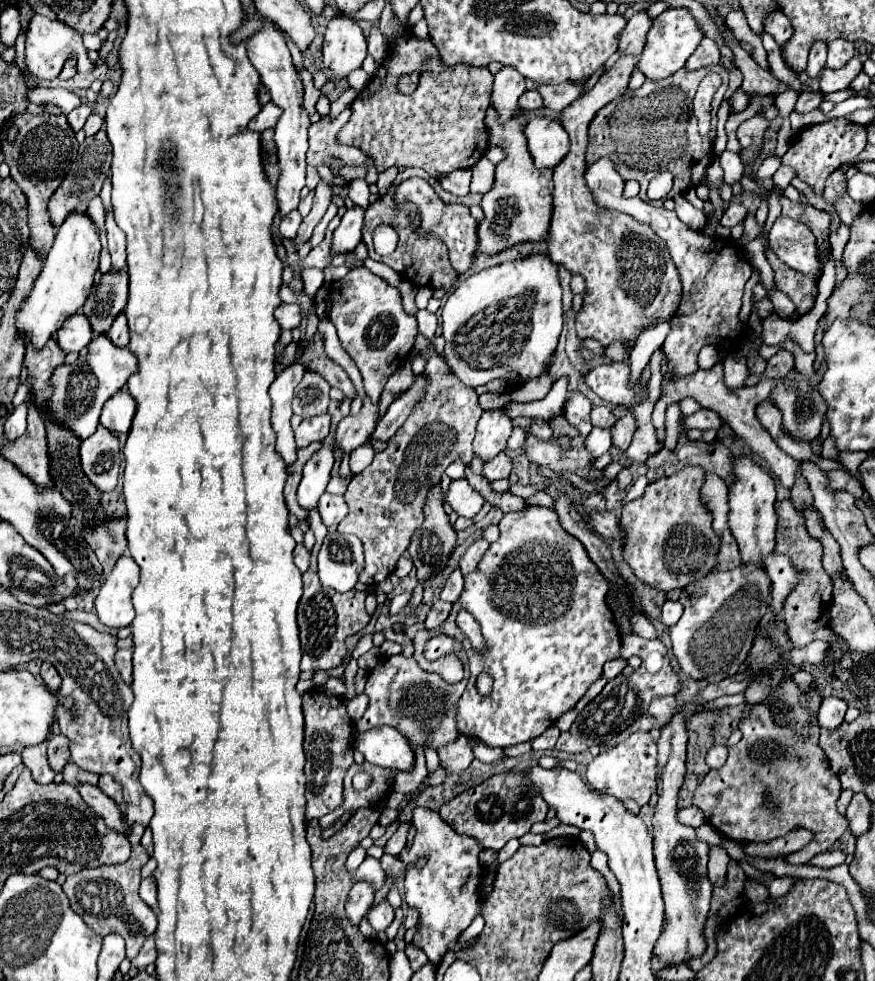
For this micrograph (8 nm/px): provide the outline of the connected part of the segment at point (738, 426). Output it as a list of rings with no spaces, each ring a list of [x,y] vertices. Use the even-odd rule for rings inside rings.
[[[663,355],[663,361],[661,361],[661,375],[663,375],[663,379],[665,379],[665,389],[663,389],[663,395],[665,395],[665,397],[659,399],[659,403],[655,405],[655,411],[653,411],[653,425],[657,427],[659,433],[665,431],[665,411],[667,411],[667,407],[669,407],[671,403],[677,403],[677,401],[683,399],[683,397],[693,397],[693,399],[697,399],[697,403],[699,403],[701,407],[719,413],[719,415],[727,421],[727,425],[751,447],[751,451],[757,453],[759,457],[763,457],[763,459],[769,463],[769,467],[771,467],[771,471],[775,473],[775,477],[777,477],[785,487],[789,487],[789,489],[793,487],[793,479],[795,479],[795,473],[797,473],[797,465],[799,465],[799,463],[797,463],[793,457],[789,457],[787,453],[783,453],[783,451],[775,445],[773,437],[761,427],[759,419],[755,417],[755,407],[757,407],[761,401],[765,401],[765,395],[769,395],[769,391],[775,387],[775,379],[763,379],[763,381],[761,381],[759,385],[755,385],[755,387],[729,389],[729,387],[723,383],[723,363],[711,367],[709,371],[699,369],[697,373],[687,375],[687,377],[673,377],[673,375],[669,373],[669,369],[667,369],[667,357],[665,357],[665,355]]]

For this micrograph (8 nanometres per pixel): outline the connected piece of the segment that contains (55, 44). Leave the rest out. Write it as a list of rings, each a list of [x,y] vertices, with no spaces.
[[[35,15],[29,23],[29,31],[27,31],[27,41],[25,41],[25,65],[29,69],[31,75],[35,75],[37,79],[43,79],[43,81],[49,81],[49,79],[55,79],[61,69],[63,69],[63,63],[65,59],[75,51],[83,69],[81,73],[89,73],[95,69],[95,65],[89,61],[87,57],[87,49],[83,47],[83,41],[81,41],[81,35],[77,35],[77,31],[73,31],[71,27],[65,27],[61,21],[57,19],[51,19],[51,17],[43,17],[43,15]]]

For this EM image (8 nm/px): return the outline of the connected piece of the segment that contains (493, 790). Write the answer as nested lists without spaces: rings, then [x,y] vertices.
[[[509,771],[493,775],[491,779],[459,793],[451,801],[443,803],[439,815],[445,823],[449,823],[457,833],[465,833],[481,845],[481,849],[501,851],[505,843],[513,837],[523,837],[529,833],[531,825],[537,821],[545,821],[547,803],[539,795],[535,787],[517,787],[509,789]]]

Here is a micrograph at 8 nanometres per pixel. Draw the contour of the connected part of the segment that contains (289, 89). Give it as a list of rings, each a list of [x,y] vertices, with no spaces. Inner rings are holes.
[[[255,9],[255,13],[263,19],[263,25],[261,25],[261,29],[257,29],[255,35],[251,35],[247,39],[249,41],[247,43],[247,55],[253,63],[253,67],[259,71],[263,85],[269,89],[271,101],[283,109],[283,113],[275,125],[275,145],[277,145],[277,157],[279,157],[279,181],[275,187],[275,191],[277,191],[275,197],[277,197],[277,205],[279,205],[279,215],[285,217],[293,209],[297,209],[299,193],[305,187],[305,167],[307,167],[305,153],[309,149],[307,129],[309,129],[311,121],[309,121],[307,111],[303,109],[303,85],[301,85],[301,79],[293,67],[285,37],[257,9]]]

